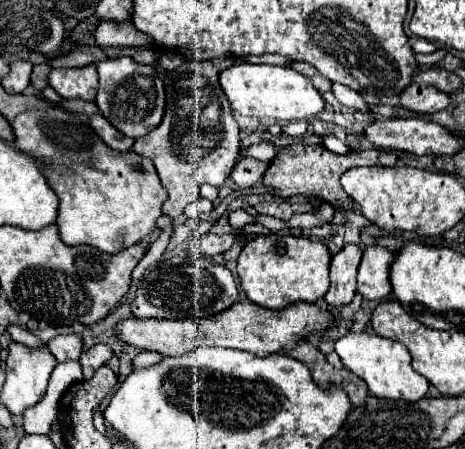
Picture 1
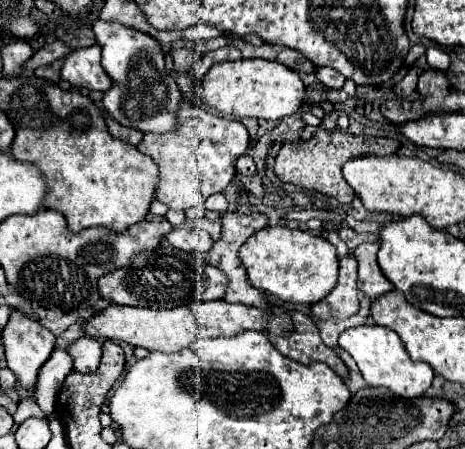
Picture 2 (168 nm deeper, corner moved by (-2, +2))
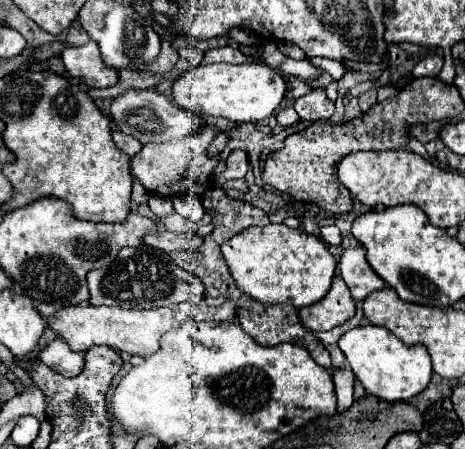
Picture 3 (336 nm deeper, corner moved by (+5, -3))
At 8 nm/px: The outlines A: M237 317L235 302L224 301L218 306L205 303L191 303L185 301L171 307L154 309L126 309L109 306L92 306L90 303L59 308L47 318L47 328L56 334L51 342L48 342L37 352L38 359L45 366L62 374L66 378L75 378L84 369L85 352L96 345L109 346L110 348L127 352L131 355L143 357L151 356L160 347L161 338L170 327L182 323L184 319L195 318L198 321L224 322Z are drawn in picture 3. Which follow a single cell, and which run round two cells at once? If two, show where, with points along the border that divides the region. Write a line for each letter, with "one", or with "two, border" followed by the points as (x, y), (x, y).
A: two, border (57, 337), (72, 350), (84, 352)

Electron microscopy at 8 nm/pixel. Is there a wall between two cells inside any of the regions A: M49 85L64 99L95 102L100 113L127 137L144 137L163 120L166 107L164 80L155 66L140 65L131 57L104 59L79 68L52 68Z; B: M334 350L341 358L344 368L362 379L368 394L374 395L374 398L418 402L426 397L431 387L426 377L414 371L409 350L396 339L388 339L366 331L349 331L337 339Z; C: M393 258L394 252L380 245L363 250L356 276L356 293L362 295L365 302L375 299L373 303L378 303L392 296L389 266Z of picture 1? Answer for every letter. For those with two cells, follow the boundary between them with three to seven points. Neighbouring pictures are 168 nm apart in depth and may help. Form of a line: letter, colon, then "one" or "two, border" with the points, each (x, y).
A: two, border (96, 64), (98, 87), (94, 100)
B: one
C: one

